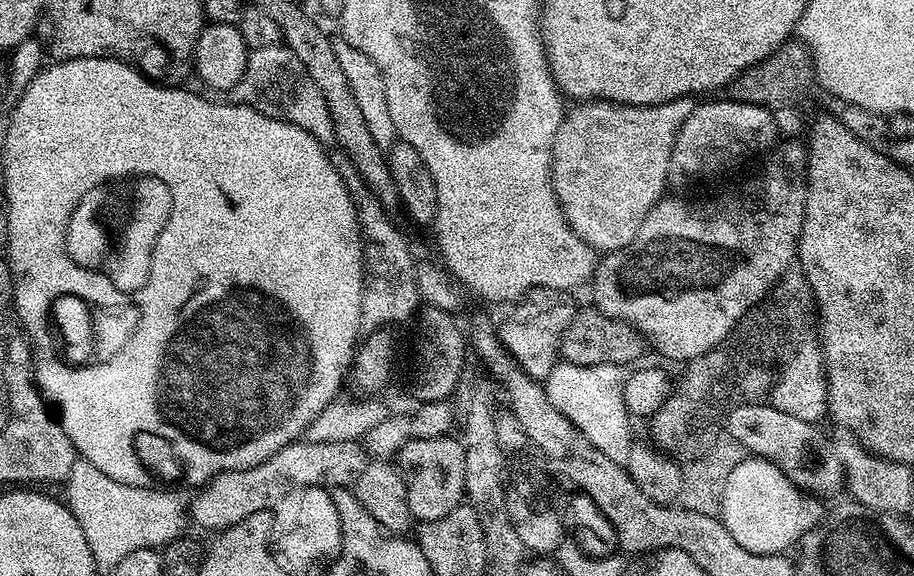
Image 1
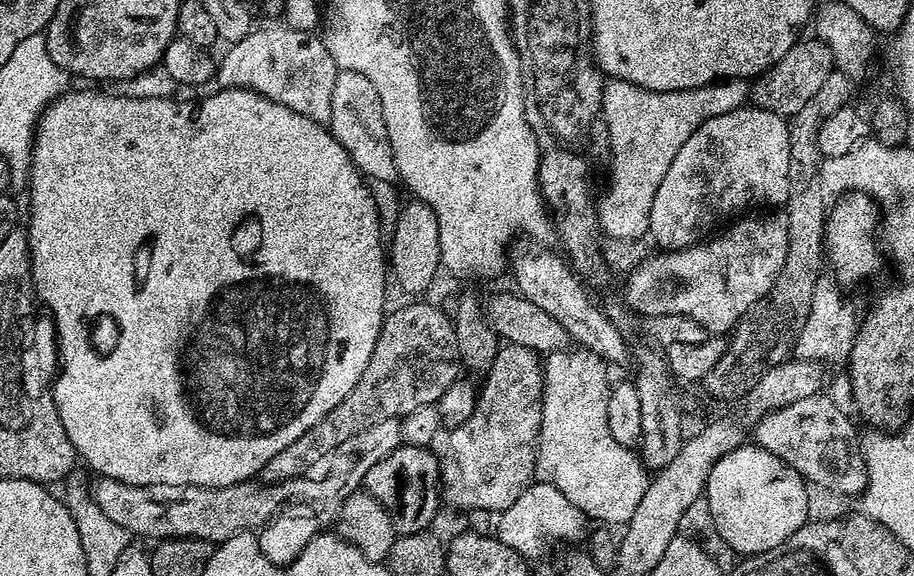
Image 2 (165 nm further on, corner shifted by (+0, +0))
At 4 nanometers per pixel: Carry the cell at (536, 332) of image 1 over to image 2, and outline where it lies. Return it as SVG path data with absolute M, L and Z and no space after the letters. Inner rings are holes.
M505 343L498 348L497 356L487 370L483 380L484 385L481 383L478 388L474 414L470 414L470 418L466 418L466 422L462 422L462 426L451 429L451 431L447 433L448 441L444 444L444 453L441 451L438 456L438 484L442 489L443 499L445 496L454 507L461 508L464 512L493 512L493 514L499 514L505 512L514 502L518 502L518 494L522 494L526 491L529 484L533 483L534 480L534 473L536 471L536 446L540 438L540 399L544 393L541 357L537 355L537 353L531 352L526 346Z

